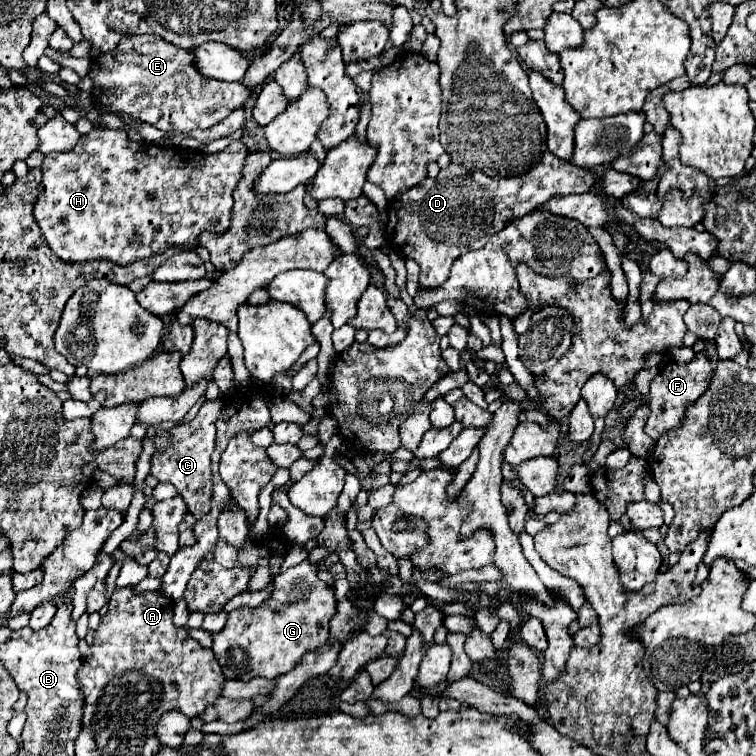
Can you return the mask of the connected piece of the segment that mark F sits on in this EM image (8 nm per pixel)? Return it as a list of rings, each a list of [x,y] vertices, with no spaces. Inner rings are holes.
[[[695,355],[695,359],[687,365],[665,365],[661,369],[661,373],[651,381],[651,391],[649,391],[649,403],[651,403],[651,415],[645,423],[645,431],[647,435],[651,435],[651,439],[659,439],[659,435],[671,431],[673,427],[677,427],[683,419],[685,419],[685,409],[699,399],[699,395],[703,395],[703,391],[709,387],[711,381],[711,361],[705,359],[705,355]]]

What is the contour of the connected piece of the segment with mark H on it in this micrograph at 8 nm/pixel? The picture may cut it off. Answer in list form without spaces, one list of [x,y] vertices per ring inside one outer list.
[[[93,127],[87,135],[83,135],[79,139],[79,143],[67,151],[67,153],[51,153],[43,159],[41,171],[43,171],[43,179],[39,183],[39,195],[37,201],[33,205],[33,215],[37,225],[43,231],[43,237],[47,239],[49,247],[55,251],[55,255],[59,255],[63,261],[95,261],[95,259],[111,259],[117,265],[129,265],[137,259],[145,259],[145,257],[153,257],[163,253],[167,247],[183,247],[183,249],[195,249],[197,247],[197,239],[203,231],[211,231],[211,233],[223,233],[229,227],[229,213],[233,207],[233,189],[237,187],[239,179],[241,179],[241,169],[245,163],[245,157],[249,155],[247,147],[243,145],[243,141],[233,141],[225,151],[221,153],[213,153],[213,155],[203,155],[199,151],[191,151],[191,149],[183,149],[183,147],[161,147],[155,143],[145,143],[145,141],[129,141],[127,133],[121,129],[97,129]]]

